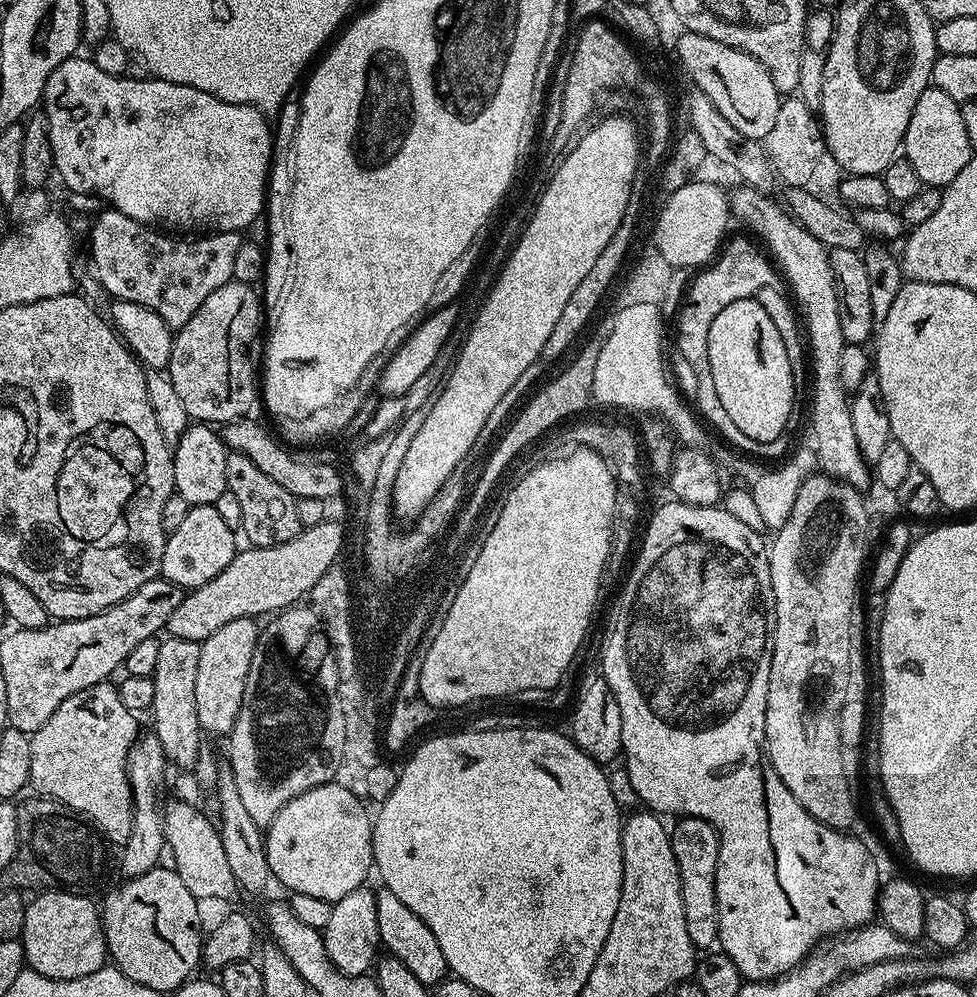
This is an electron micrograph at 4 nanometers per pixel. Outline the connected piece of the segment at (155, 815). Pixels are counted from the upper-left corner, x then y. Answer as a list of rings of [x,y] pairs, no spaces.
[[[154,734],[137,735],[128,755],[128,781],[132,787],[132,825],[130,838],[119,849],[121,877],[133,880],[154,870],[166,856],[164,842],[164,810],[160,804],[164,796],[164,775],[170,769],[169,760],[164,757],[162,742]]]

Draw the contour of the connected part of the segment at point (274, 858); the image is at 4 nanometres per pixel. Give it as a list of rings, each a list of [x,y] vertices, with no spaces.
[[[335,782],[323,784],[322,786],[314,786],[314,790],[306,790],[306,794],[298,794],[298,798],[286,802],[286,806],[282,806],[282,810],[278,810],[274,822],[267,825],[266,835],[264,837],[264,849],[266,850],[268,865],[278,884],[281,884],[284,888],[288,888],[287,891],[289,893],[310,894],[314,898],[322,898],[323,900],[333,902],[346,898],[346,894],[350,894],[354,890],[365,887],[367,880],[364,879],[367,878],[368,871],[371,873],[374,868],[374,861],[372,859],[372,826],[374,820],[370,812],[368,816],[367,810],[364,809],[364,804],[365,801],[361,797],[350,794],[350,790],[346,790],[342,785]]]

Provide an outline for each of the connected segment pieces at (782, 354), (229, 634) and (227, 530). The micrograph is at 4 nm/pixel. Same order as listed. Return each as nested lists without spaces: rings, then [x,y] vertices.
[[[756,299],[732,302],[732,308],[728,308],[728,312],[720,316],[720,320],[716,320],[715,326],[712,327],[712,372],[716,372],[716,388],[720,388],[720,400],[724,400],[724,408],[728,408],[728,412],[732,412],[732,420],[736,420],[736,424],[740,424],[744,432],[748,432],[748,438],[752,440],[753,445],[774,442],[779,436],[785,435],[784,427],[787,426],[788,419],[792,416],[792,403],[796,400],[797,377],[790,370],[790,358],[786,358],[786,337],[778,334],[774,322],[770,322],[766,310],[762,310],[762,306]]]
[[[251,616],[234,618],[234,622],[226,622],[222,630],[214,630],[210,638],[200,644],[200,657],[198,658],[198,678],[194,682],[194,702],[198,705],[198,722],[205,733],[213,732],[220,738],[227,737],[232,731],[234,722],[238,718],[238,710],[242,706],[242,694],[246,686],[246,674],[250,670],[250,662],[254,658],[256,644],[260,640],[261,625]]]
[[[214,504],[189,507],[186,519],[178,525],[178,530],[167,533],[160,576],[185,590],[210,582],[210,578],[222,574],[222,570],[226,570],[226,566],[230,566],[230,562],[236,557],[236,535],[233,528],[222,522]]]

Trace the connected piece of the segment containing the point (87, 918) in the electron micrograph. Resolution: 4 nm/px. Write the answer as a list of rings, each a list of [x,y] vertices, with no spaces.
[[[45,890],[33,895],[27,901],[26,922],[24,923],[24,959],[27,967],[33,972],[42,974],[51,980],[73,980],[94,970],[105,967],[109,959],[108,944],[104,941],[104,922],[101,909],[91,900],[76,890]]]

